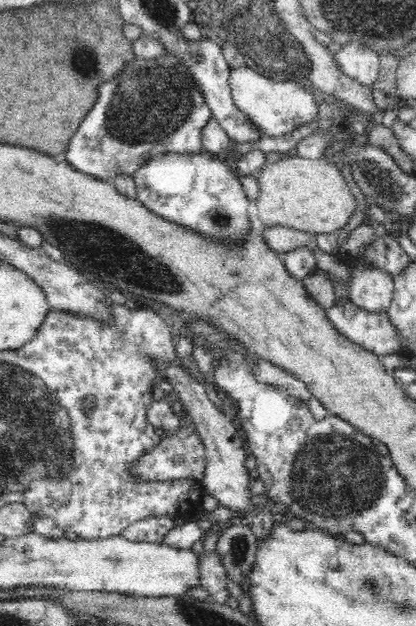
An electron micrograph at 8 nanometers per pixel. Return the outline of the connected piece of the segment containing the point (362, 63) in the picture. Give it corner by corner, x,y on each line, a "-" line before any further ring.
351,43
334,55
339,69
365,87
373,87
380,71
380,55
359,43

